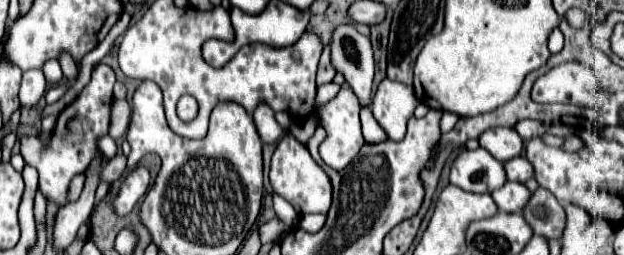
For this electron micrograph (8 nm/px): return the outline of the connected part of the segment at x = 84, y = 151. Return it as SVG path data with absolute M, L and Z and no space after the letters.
M104 63L96 65L92 71L90 83L82 89L78 99L60 113L52 141L48 147L42 147L42 143L38 139L20 137L20 153L30 167L38 169L38 173L40 173L40 187L38 189L44 193L46 199L52 199L56 203L64 203L68 185L74 175L82 173L84 167L88 167L88 163L94 158L102 159L103 166L108 163L109 159L96 147L96 141L100 135L108 133L114 81L116 81L114 71L108 65L104 65Z

